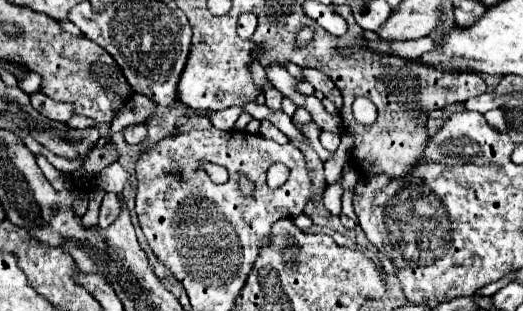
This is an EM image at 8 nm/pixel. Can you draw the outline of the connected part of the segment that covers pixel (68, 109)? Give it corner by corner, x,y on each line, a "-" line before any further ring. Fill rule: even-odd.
38,92
30,96
32,106
38,108
38,112
42,112
46,118
56,120
56,122
68,122
74,116
74,104
68,102
56,102
52,98
48,98
46,94

